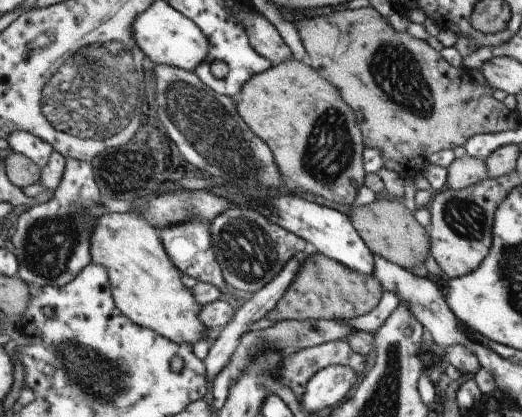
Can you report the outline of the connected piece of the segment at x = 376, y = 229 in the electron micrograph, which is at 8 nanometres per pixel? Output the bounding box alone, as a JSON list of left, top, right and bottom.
[345,198,429,270]

